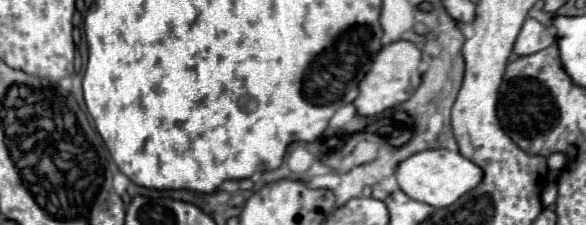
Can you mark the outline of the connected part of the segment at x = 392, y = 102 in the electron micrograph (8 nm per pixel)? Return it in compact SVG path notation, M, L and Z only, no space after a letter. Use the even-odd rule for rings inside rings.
M393 42L389 46L385 46L377 58L373 60L373 66L369 70L369 74L365 74L365 78L361 80L359 86L359 96L355 98L353 106L357 110L359 116L367 118L367 116L377 116L401 102L405 102L407 98L413 96L413 92L417 90L419 82L421 82L421 74L417 72L421 60L421 52L415 44L411 42Z

